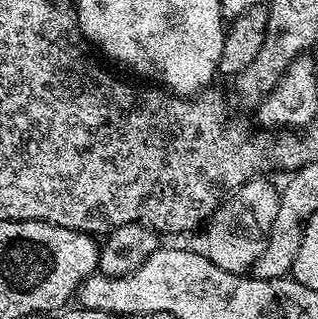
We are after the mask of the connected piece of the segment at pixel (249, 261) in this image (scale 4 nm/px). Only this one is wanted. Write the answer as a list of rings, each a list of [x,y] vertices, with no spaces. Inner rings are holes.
[[[255,176],[229,194],[205,223],[204,253],[208,260],[212,260],[212,264],[216,264],[216,268],[224,268],[224,272],[245,275],[256,264],[260,252],[264,252],[274,227],[280,197],[279,187],[274,187],[264,179],[265,177]]]

